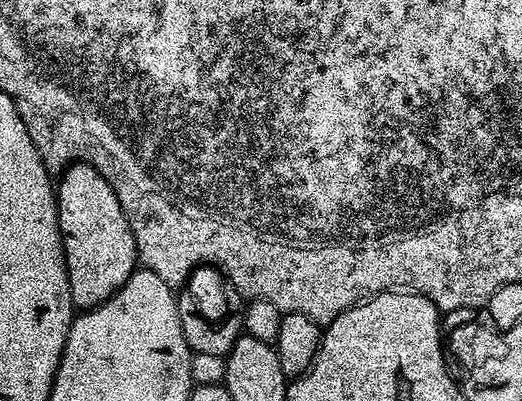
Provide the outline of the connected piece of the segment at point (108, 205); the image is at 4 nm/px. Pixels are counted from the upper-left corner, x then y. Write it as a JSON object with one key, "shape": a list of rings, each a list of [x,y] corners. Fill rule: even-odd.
{"shape":[[[74,163],[59,180],[55,185],[57,226],[65,246],[71,299],[78,310],[93,309],[113,297],[138,268],[137,244],[111,183],[95,167]]]}

